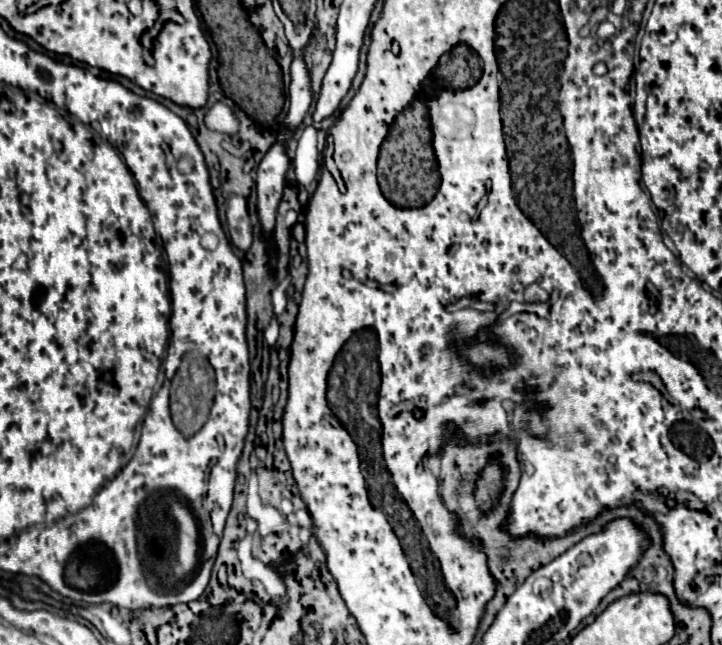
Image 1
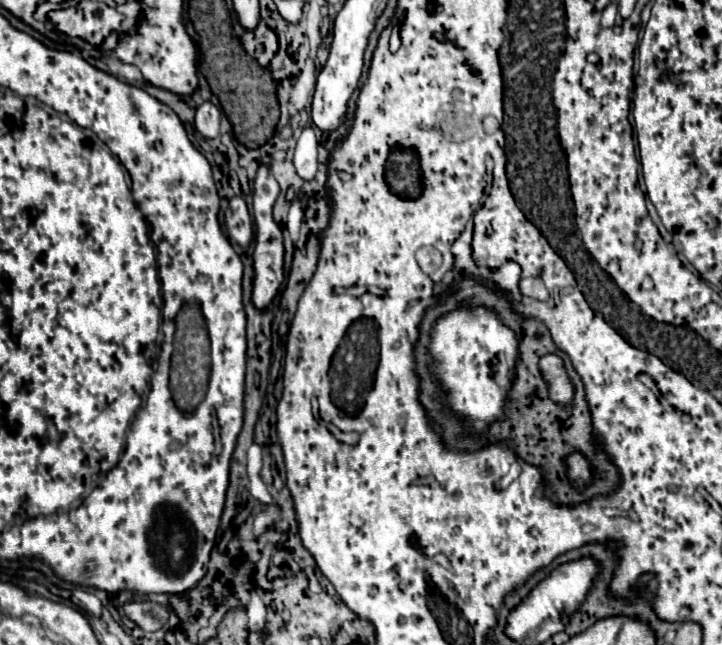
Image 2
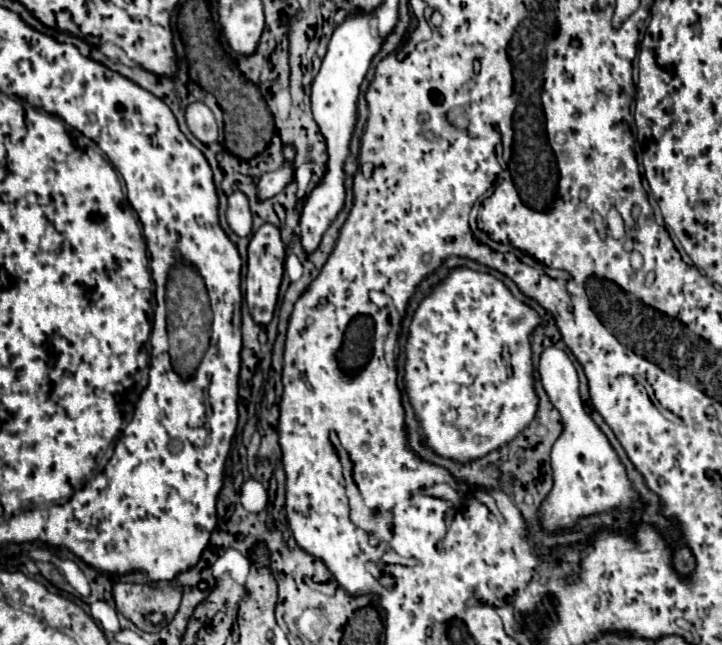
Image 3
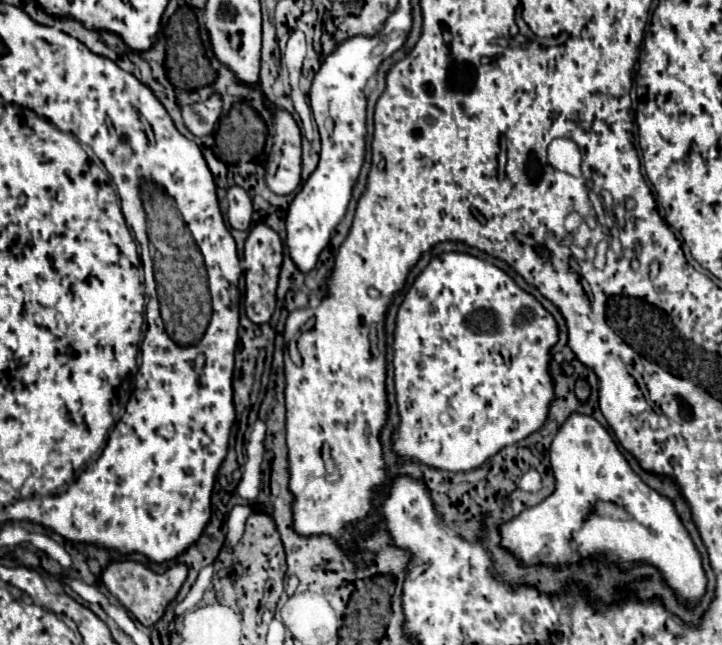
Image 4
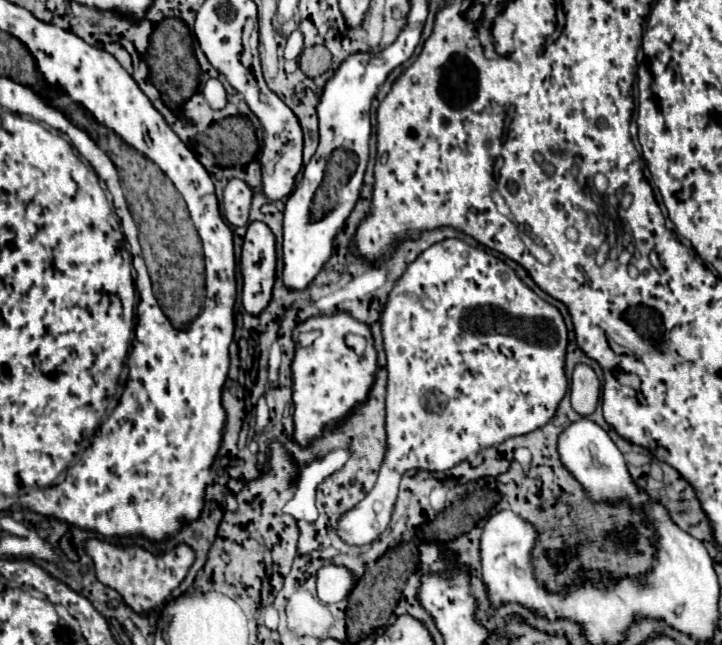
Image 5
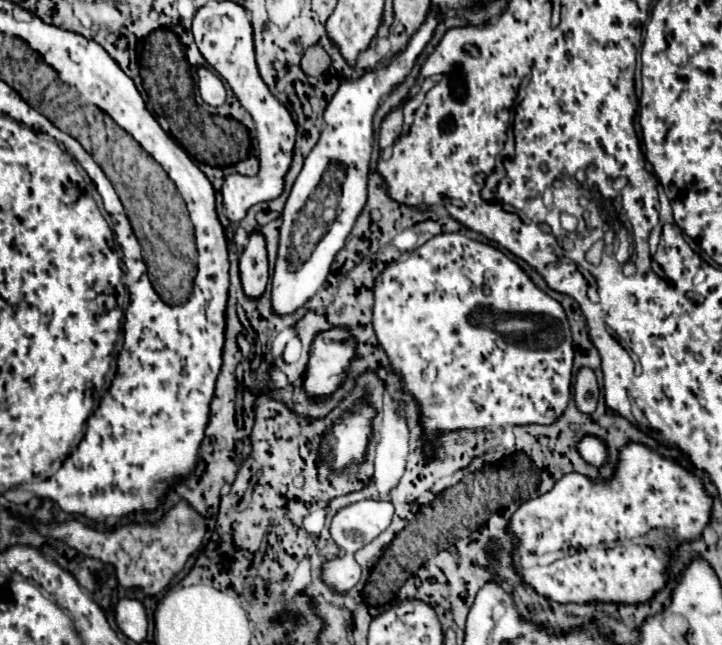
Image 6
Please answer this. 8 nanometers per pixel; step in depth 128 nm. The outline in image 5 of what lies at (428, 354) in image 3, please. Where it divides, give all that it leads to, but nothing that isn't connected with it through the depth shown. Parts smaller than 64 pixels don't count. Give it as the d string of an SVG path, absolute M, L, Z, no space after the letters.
M460 238L430 246L406 268L388 296L380 324L388 358L388 440L376 486L338 522L340 538L354 546L370 544L386 530L396 502L396 490L406 470L450 470L490 446L544 426L554 416L568 388L564 374L568 332L558 308L532 292L508 264Z

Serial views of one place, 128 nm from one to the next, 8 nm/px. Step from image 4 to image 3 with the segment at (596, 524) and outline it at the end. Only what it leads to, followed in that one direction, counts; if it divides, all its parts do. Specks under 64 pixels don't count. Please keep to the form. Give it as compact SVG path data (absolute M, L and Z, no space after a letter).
M546 348L540 356L538 372L550 402L562 414L564 422L564 432L552 448L554 488L540 506L542 526L546 530L558 530L564 526L568 528L580 516L608 512L614 508L624 510L628 506L638 506L638 496L632 492L630 480L622 476L626 474L624 466L620 464L616 452L612 450L602 430L594 424L594 420L586 414L582 406L578 392L578 376L570 358L558 348Z

